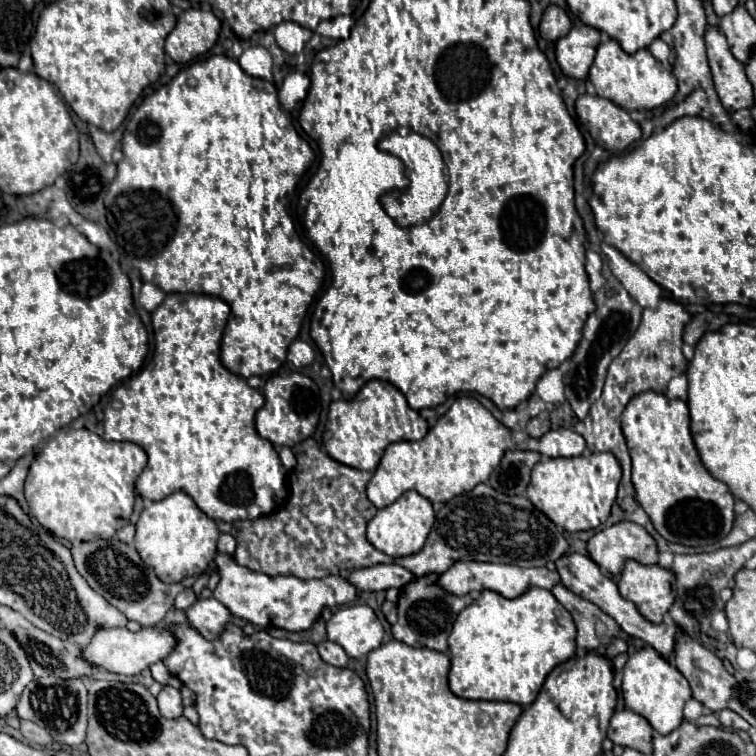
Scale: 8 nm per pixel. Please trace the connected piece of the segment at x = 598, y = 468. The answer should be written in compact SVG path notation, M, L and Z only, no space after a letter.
M611 452L577 458L543 458L533 468L527 498L535 504L535 508L567 532L591 530L609 518L611 506L617 498L619 480L621 468Z

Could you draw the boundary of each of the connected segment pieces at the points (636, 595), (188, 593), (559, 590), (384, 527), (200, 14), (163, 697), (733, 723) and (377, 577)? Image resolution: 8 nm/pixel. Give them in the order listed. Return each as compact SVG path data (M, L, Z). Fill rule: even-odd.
M627 560L617 586L619 586L621 596L629 598L637 606L637 610L653 624L659 624L663 616L669 612L671 604L675 602L675 574L669 568L663 568L659 564L647 566L637 560Z
M183 590L183 592L175 598L173 608L177 608L177 610L187 610L193 602L195 602L195 594L193 594L193 590Z
M557 584L551 592L571 612L575 626L577 626L579 648L603 650L607 640L611 640L619 632L619 626L611 616L607 616L599 606L591 604L589 600L575 596L563 584Z
M409 490L399 500L395 500L391 506L381 508L373 516L373 520L367 526L367 540L377 550L385 552L387 556L393 556L393 558L409 556L409 554L415 554L423 548L423 544L427 540L427 534L433 528L433 522L435 522L435 512L433 512L431 502L423 496L419 496L419 492Z
M189 8L177 18L177 26L167 36L165 52L177 64L187 64L215 46L219 30L221 22L211 10Z
M163 686L163 690L157 696L159 710L165 718L179 718L183 714L183 704L181 704L181 694L179 690L171 686Z
M719 710L717 712L717 718L721 720L721 724L725 726L725 728L733 728L733 730L749 730L749 724L747 724L747 720L743 720L737 712L733 712L733 710Z
M377 564L369 568L359 568L347 576L347 580L357 586L357 590L387 590L387 588L403 588L403 584L409 584L415 580L415 576L399 566L399 564Z

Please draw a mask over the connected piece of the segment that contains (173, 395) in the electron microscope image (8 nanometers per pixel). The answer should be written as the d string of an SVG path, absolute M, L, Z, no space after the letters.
M167 294L163 304L151 314L153 318L153 334L155 334L155 354L153 354L153 364L149 364L145 370L141 370L139 374L127 378L123 384L119 384L119 388L115 388L115 392L111 394L111 400L107 402L105 406L105 434L103 438L105 440L129 440L129 442L135 442L139 444L147 456L149 456L149 462L147 462L147 468L141 472L141 476L137 478L135 482L135 488L137 492L143 496L143 498L149 498L149 500L163 500L165 496L181 490L185 494L189 494L195 504L213 520L225 520L225 522L233 522L233 520L245 520L245 518L259 518L259 516L265 516L269 512L273 512L277 508L277 498L285 494L286 476L288 471L281 464L273 444L269 440L263 440L257 432L255 432L255 412L265 404L265 398L259 390L251 388L247 384L247 380L231 374L219 360L219 346L221 346L221 336L223 336L223 330L225 330L225 324L227 324L227 316L229 316L229 304L219 300L217 296L207 296L207 294Z

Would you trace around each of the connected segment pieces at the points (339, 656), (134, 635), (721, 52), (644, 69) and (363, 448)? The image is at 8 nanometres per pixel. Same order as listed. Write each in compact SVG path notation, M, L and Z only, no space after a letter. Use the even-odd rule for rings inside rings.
M323 640L317 644L317 650L321 654L321 658L335 666L335 668L347 668L347 662L349 662L349 656L343 652L341 646L337 646L335 642L329 642L329 640Z
M101 628L95 632L91 644L83 648L83 656L89 662L109 672L135 676L135 674L141 674L151 664L165 660L173 650L175 650L175 634L171 630L143 628L139 632L129 632L127 628Z
M707 28L705 32L709 66L715 80L715 90L729 112L739 108L751 108L753 88L743 72L743 64L731 54L725 36L717 28Z
M607 40L599 44L589 80L599 96L619 104L625 110L653 110L669 102L677 92L675 76L671 76L671 72L661 62L657 62L649 50L639 50L631 56L623 52L617 40Z
M371 380L367 382L359 394L351 400L337 400L337 402L331 402L329 406L329 418L327 418L327 426L325 426L325 432L323 432L323 442L325 442L325 448L333 460L339 460L341 464L347 464L351 468L357 468L357 470L369 470L373 472L385 452L385 448L393 442L399 442L403 440L417 441L421 440L429 430L427 421L420 415L418 411L409 408L405 396L389 382L383 382L383 380Z

